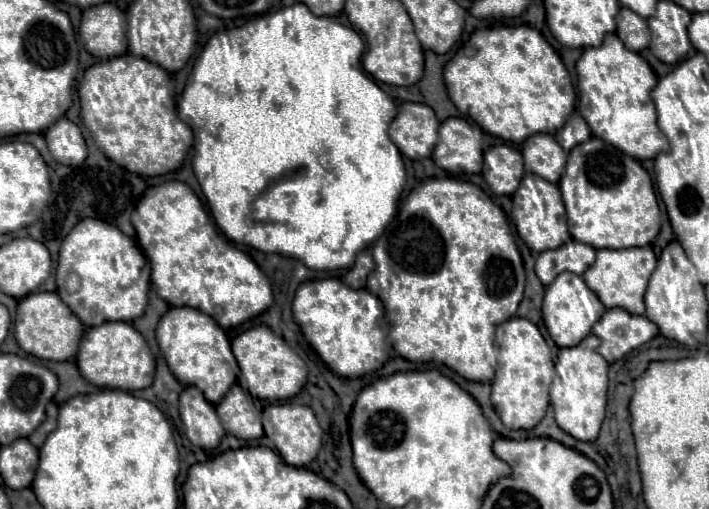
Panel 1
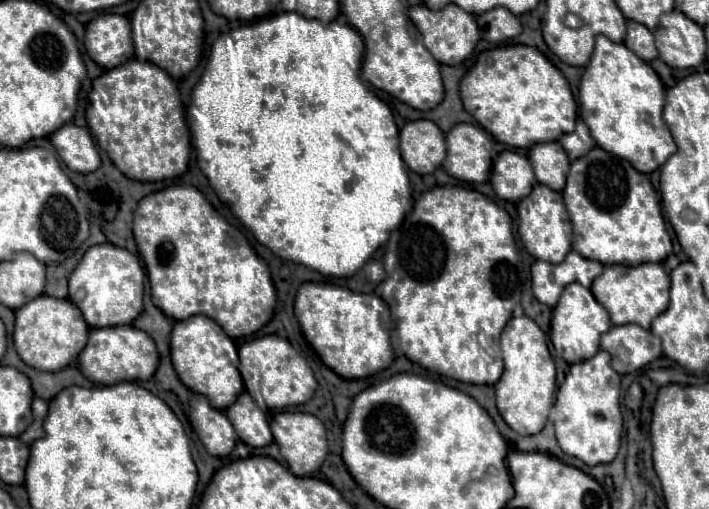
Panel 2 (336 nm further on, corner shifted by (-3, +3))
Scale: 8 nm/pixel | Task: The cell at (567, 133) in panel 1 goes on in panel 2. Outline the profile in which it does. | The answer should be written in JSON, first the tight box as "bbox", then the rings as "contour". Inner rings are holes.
{"bbox":[560,119,596,161],"contour":[[[582,119],[576,121],[574,133],[568,133],[568,135],[560,137],[560,143],[562,143],[562,147],[566,149],[566,153],[568,153],[568,157],[572,161],[582,157],[582,155],[586,155],[596,145],[594,139],[590,137],[590,131],[586,129],[586,123]]]}

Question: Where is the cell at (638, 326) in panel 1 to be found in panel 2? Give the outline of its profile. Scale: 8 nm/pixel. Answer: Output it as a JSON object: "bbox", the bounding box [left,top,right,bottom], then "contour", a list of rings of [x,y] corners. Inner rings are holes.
{"bbox":[600,323,662,375],"contour":[[[634,323],[610,327],[610,331],[602,335],[600,347],[612,353],[612,365],[620,375],[642,369],[662,355],[658,337]]]}

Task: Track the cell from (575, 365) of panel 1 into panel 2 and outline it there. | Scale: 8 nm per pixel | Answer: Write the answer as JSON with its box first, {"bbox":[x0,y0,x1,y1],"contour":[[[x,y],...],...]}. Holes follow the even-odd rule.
{"bbox":[550,349,622,465],"contour":[[[600,349],[594,357],[570,365],[564,383],[556,393],[550,421],[556,427],[556,439],[564,453],[582,459],[588,465],[610,463],[616,457],[622,435],[620,375],[612,369],[606,351]]]}

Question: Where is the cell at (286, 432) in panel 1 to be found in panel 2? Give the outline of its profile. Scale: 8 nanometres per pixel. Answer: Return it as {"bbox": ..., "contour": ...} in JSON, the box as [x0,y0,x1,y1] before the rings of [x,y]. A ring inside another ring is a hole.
{"bbox":[270,411,328,477],"contour":[[[290,411],[276,413],[270,421],[270,429],[272,429],[274,441],[280,447],[282,457],[286,459],[294,475],[306,477],[306,475],[316,473],[322,467],[328,453],[328,441],[326,441],[326,427],[318,417],[310,413],[290,413]]]}

